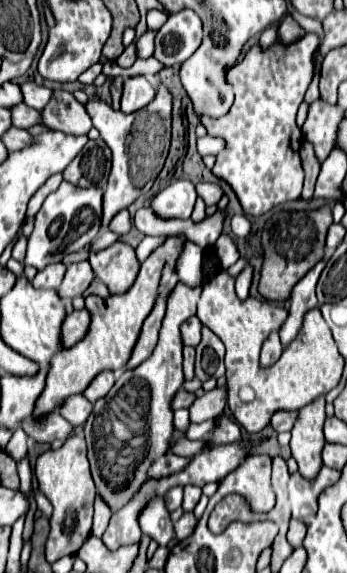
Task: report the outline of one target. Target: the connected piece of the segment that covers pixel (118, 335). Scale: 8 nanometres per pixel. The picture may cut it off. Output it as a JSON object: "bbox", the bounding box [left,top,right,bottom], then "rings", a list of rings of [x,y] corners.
{"bbox":[32,235,184,419],"rings":[[[180,235],[168,237],[166,243],[162,247],[158,247],[144,261],[144,265],[140,267],[140,275],[138,275],[136,283],[132,285],[132,291],[128,291],[124,295],[110,295],[108,299],[102,299],[98,295],[86,297],[86,307],[92,311],[92,327],[88,329],[88,335],[82,341],[78,341],[74,347],[60,351],[60,355],[54,355],[52,363],[50,363],[50,371],[46,375],[46,387],[34,405],[32,417],[40,419],[42,415],[50,415],[52,411],[56,411],[68,397],[82,393],[100,371],[104,371],[104,369],[122,371],[126,367],[126,363],[132,355],[132,347],[138,341],[142,323],[148,317],[148,313],[152,311],[154,297],[158,293],[162,267],[166,261],[176,263],[182,241],[184,241],[184,237],[180,237]]]}

